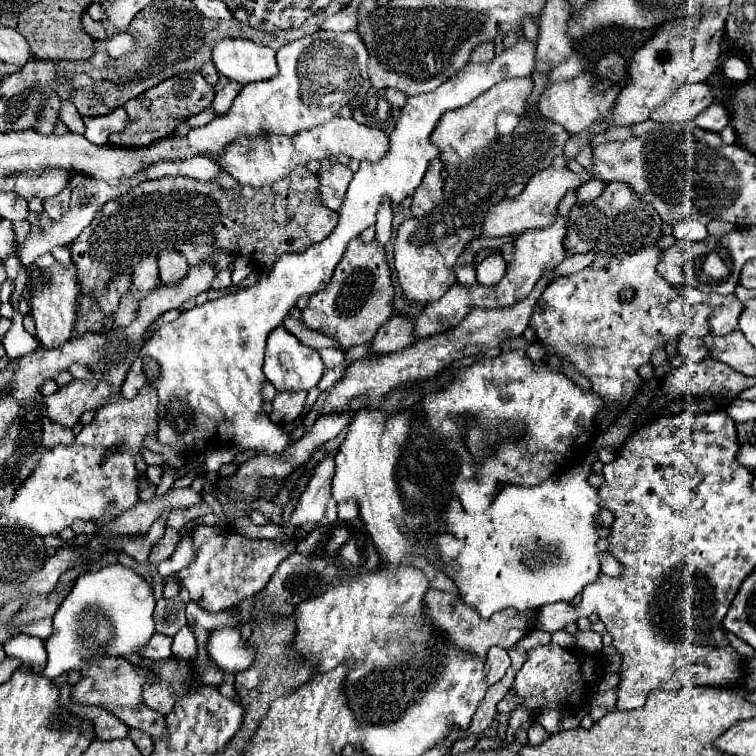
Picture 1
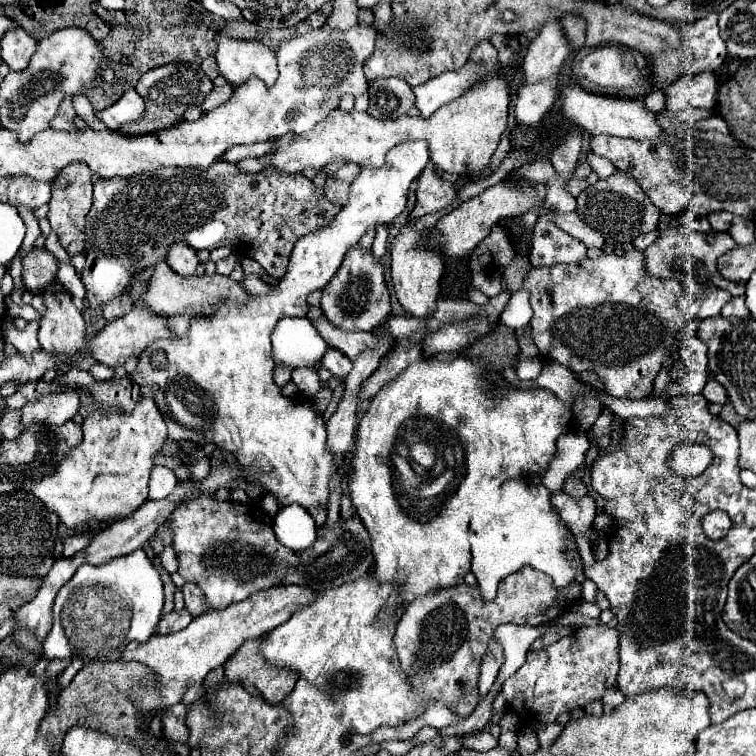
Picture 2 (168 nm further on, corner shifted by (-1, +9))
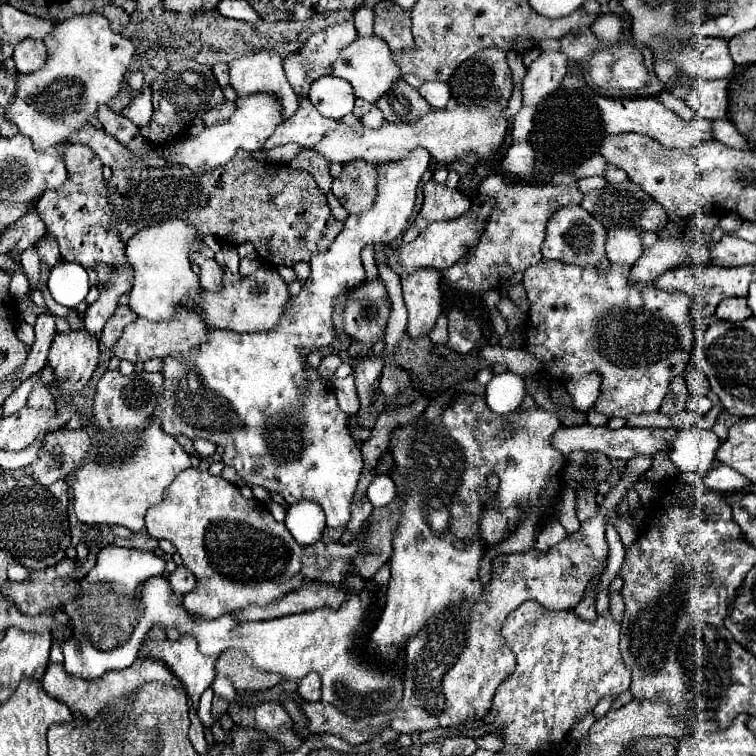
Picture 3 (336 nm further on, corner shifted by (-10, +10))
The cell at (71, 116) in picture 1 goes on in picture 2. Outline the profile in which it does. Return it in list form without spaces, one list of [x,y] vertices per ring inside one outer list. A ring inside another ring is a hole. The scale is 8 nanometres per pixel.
[[[79,95],[79,97],[73,97],[73,107],[77,111],[77,115],[95,131],[107,131],[107,125],[103,125],[103,121],[95,115],[95,109],[91,107],[89,99],[85,95]]]

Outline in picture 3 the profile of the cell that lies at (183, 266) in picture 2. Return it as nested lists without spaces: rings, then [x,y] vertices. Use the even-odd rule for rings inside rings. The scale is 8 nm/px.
[[[196,254],[194,256],[194,264],[200,266],[200,284],[210,290],[210,292],[216,292],[222,288],[222,276],[224,276],[224,270],[216,264],[216,260],[212,258],[206,258],[202,254]]]

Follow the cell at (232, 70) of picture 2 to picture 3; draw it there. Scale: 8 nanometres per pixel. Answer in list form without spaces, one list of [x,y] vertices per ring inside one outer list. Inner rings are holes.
[[[256,50],[230,62],[230,86],[238,96],[270,92],[282,100],[284,114],[292,116],[298,108],[296,94],[282,70],[282,56],[272,50]]]

